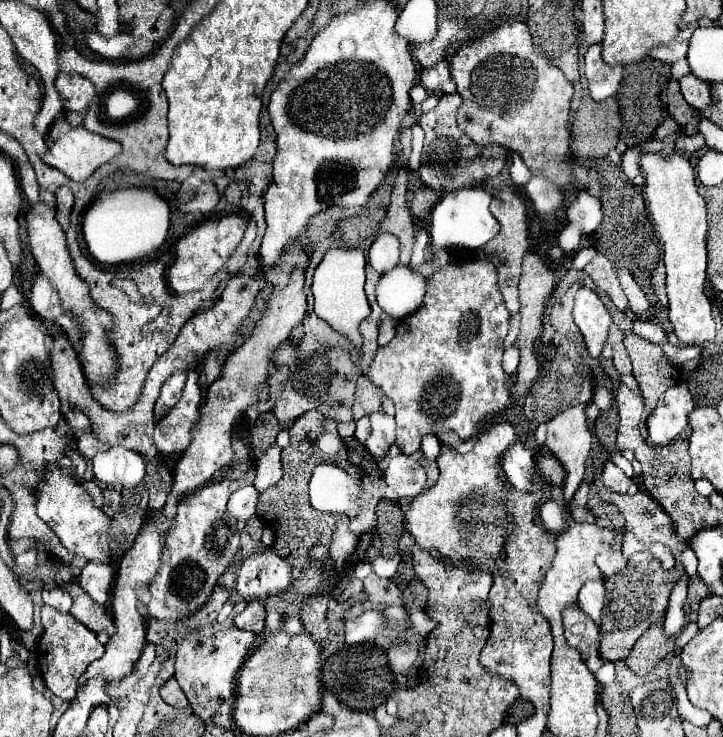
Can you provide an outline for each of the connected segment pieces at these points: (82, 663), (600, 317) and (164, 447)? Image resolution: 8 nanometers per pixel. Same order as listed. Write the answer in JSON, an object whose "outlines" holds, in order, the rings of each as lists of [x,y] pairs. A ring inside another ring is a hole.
{"outlines":[[[[48,605],[42,607],[42,627],[44,627],[44,631],[38,641],[38,655],[40,655],[40,669],[42,669],[44,683],[54,695],[58,695],[66,701],[72,701],[76,697],[78,677],[86,671],[86,667],[94,659],[102,657],[104,645],[96,639],[96,633],[92,633],[88,627],[84,627],[72,615],[60,613]]],[[[582,287],[576,293],[574,323],[578,325],[580,333],[584,335],[590,355],[598,357],[602,353],[602,345],[608,337],[608,327],[612,323],[612,317],[608,313],[606,305],[600,301],[600,297],[588,287]]],[[[188,371],[188,381],[178,405],[156,423],[154,445],[160,453],[182,453],[192,441],[192,427],[198,421],[202,391],[198,387],[198,371]]]]}

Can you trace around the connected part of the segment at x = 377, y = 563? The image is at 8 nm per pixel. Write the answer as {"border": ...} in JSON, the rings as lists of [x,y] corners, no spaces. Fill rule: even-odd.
{"border":[[[394,555],[394,557],[376,557],[372,565],[380,577],[392,577],[396,573],[398,563],[400,563],[400,555]]]}

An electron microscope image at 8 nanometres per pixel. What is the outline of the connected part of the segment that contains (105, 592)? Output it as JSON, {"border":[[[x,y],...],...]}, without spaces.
{"border":[[[86,563],[86,567],[80,571],[78,583],[96,603],[106,605],[112,595],[114,569],[108,563]]]}

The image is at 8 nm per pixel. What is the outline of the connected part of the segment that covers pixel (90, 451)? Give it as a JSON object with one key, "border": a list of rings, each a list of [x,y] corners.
{"border":[[[84,431],[78,437],[78,451],[86,457],[86,459],[94,459],[94,455],[102,449],[102,441],[98,441],[92,431]]]}

